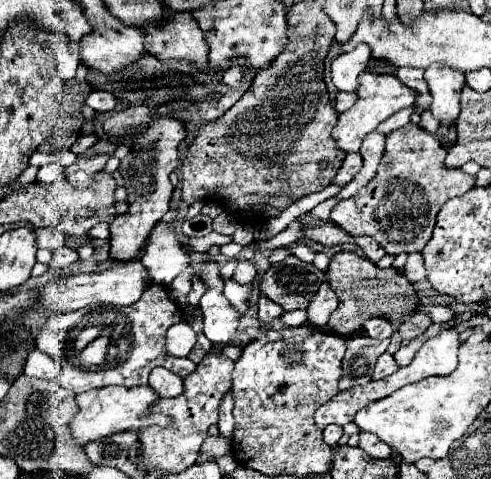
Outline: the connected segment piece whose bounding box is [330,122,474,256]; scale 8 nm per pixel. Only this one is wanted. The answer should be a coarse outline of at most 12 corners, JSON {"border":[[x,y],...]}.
{"border":[[418,124],[332,208],[350,236],[420,252],[438,208],[474,186]]}

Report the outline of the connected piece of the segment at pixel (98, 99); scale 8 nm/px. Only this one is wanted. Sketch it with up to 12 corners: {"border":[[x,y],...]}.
{"border":[[94,90],[86,104],[96,112],[108,112],[116,106],[110,92]]}

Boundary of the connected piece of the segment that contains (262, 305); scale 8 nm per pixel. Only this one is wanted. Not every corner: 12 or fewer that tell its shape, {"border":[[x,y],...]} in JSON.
{"border":[[268,296],[258,298],[260,322],[278,318],[284,310]]}

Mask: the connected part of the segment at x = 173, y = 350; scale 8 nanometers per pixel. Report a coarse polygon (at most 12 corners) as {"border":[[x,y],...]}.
{"border":[[184,322],[166,330],[166,350],[182,358],[194,348],[196,332]]}

